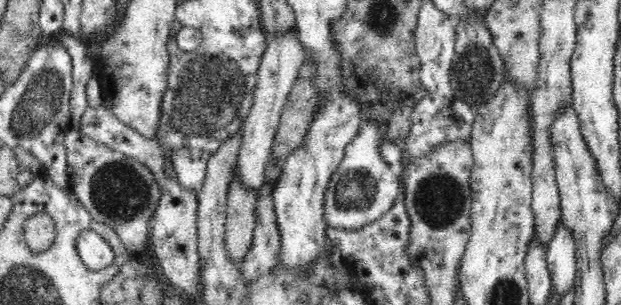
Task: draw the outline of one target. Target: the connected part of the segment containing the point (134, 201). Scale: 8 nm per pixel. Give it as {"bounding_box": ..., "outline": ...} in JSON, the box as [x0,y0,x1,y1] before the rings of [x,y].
{"bounding_box":[66,129,161,255],"outline":[[[79,129],[66,132],[67,172],[70,190],[98,224],[103,223],[118,234],[125,248],[135,255],[149,247],[149,221],[156,211],[161,189],[152,170],[136,158],[97,142]]]}

